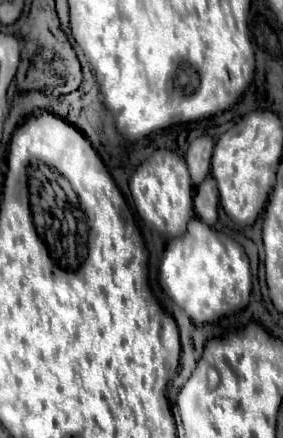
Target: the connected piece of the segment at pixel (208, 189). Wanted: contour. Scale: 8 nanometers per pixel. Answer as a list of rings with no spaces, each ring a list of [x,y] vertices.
[[[209,174],[195,190],[195,214],[213,226],[217,220],[217,204],[219,204],[217,182]]]

